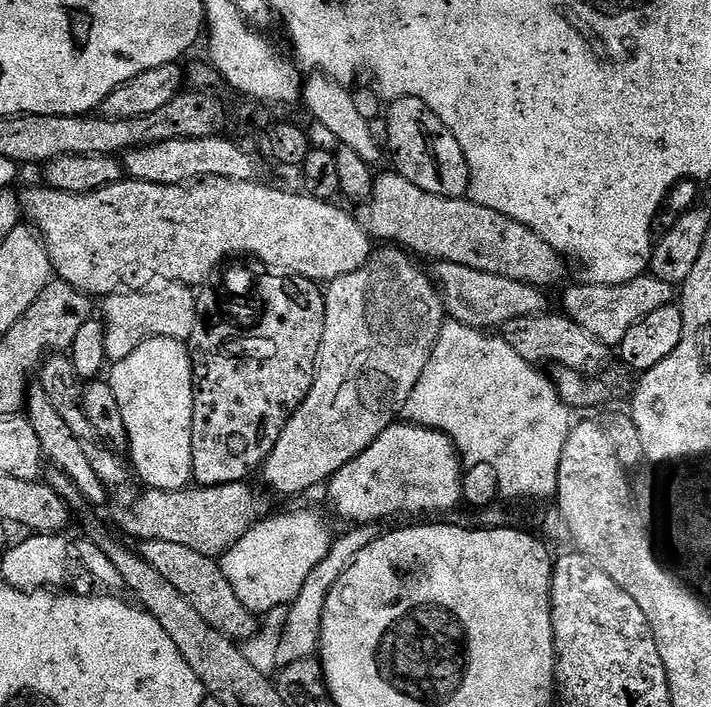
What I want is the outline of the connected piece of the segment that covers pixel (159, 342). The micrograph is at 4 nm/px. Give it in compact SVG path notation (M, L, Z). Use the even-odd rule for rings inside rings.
M150 338L126 358L111 365L110 383L126 422L128 452L134 476L144 486L183 492L192 479L192 357L185 341Z

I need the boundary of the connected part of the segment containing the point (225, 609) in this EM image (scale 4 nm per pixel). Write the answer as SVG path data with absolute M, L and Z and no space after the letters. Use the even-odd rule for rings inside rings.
M145 540L139 545L138 551L142 559L150 562L150 566L154 566L154 570L158 570L162 578L167 578L178 590L178 594L182 594L182 598L186 598L186 602L190 602L190 606L194 606L194 610L198 610L198 614L202 614L202 618L206 618L206 622L214 626L214 630L237 642L250 640L256 635L257 613L242 606L238 594L234 594L234 586L230 586L226 578L223 563L219 559L198 554L198 550L190 550L190 546L181 546L179 542Z

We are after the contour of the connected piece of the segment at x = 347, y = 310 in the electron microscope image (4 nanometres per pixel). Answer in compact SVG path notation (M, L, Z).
M384 246L381 248L384 248L381 252L380 249L373 251L370 259L358 270L331 281L324 292L326 322L322 334L322 346L316 359L316 377L310 386L310 394L306 394L306 398L292 413L292 417L286 422L274 450L264 459L262 465L265 482L280 496L300 496L303 492L318 487L320 483L321 487L325 482L331 480L338 470L342 470L342 466L346 466L351 460L358 458L358 454L362 454L362 450L366 450L366 446L370 446L370 442L374 442L374 438L378 438L378 434L386 431L391 424L397 423L398 417L403 413L406 402L414 390L414 386L418 386L418 378L422 378L422 370L426 370L426 362L430 362L430 354L438 342L438 334L444 328L446 305L435 279L429 273L427 276L415 264L417 261L405 249L399 246Z

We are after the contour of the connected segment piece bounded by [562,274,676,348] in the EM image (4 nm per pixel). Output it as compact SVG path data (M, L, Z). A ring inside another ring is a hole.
M645 274L622 284L584 284L572 285L562 298L563 313L578 322L587 333L594 335L605 347L616 348L626 338L631 326L646 315L673 303L676 298L675 287L662 282L657 276Z

